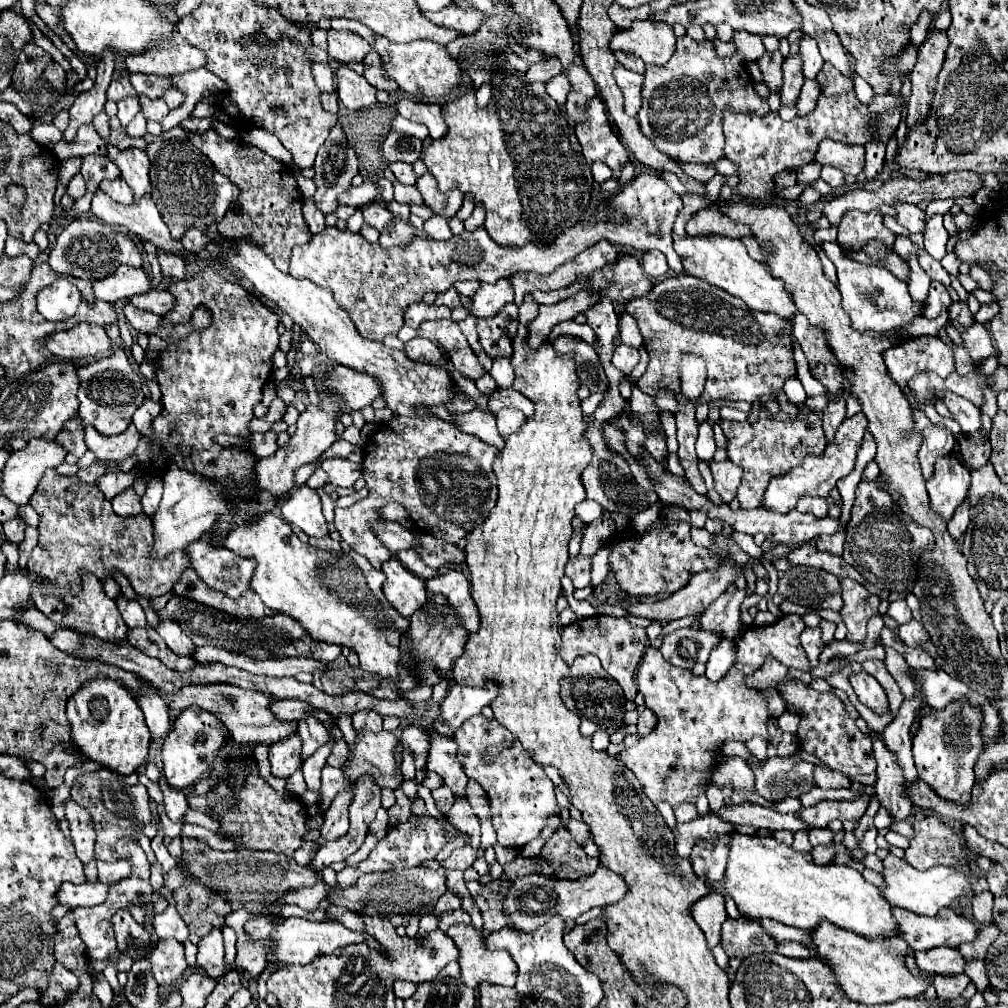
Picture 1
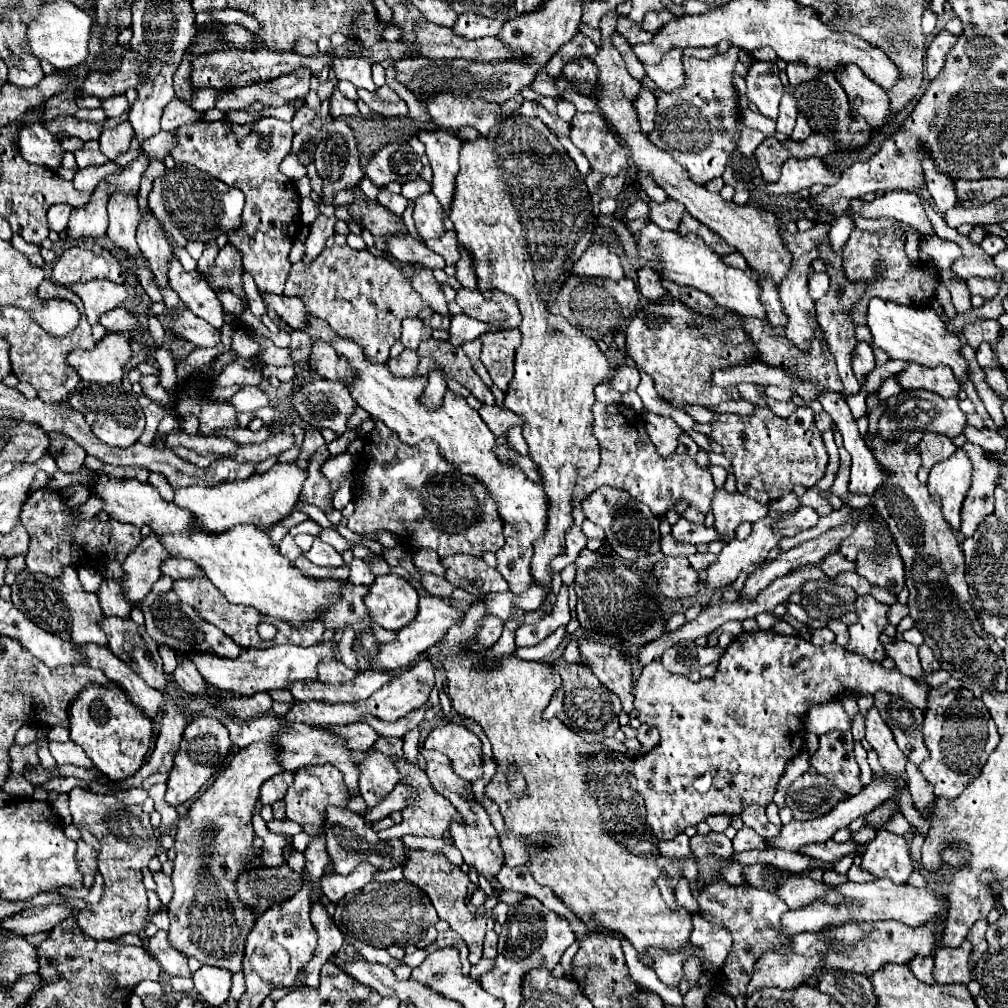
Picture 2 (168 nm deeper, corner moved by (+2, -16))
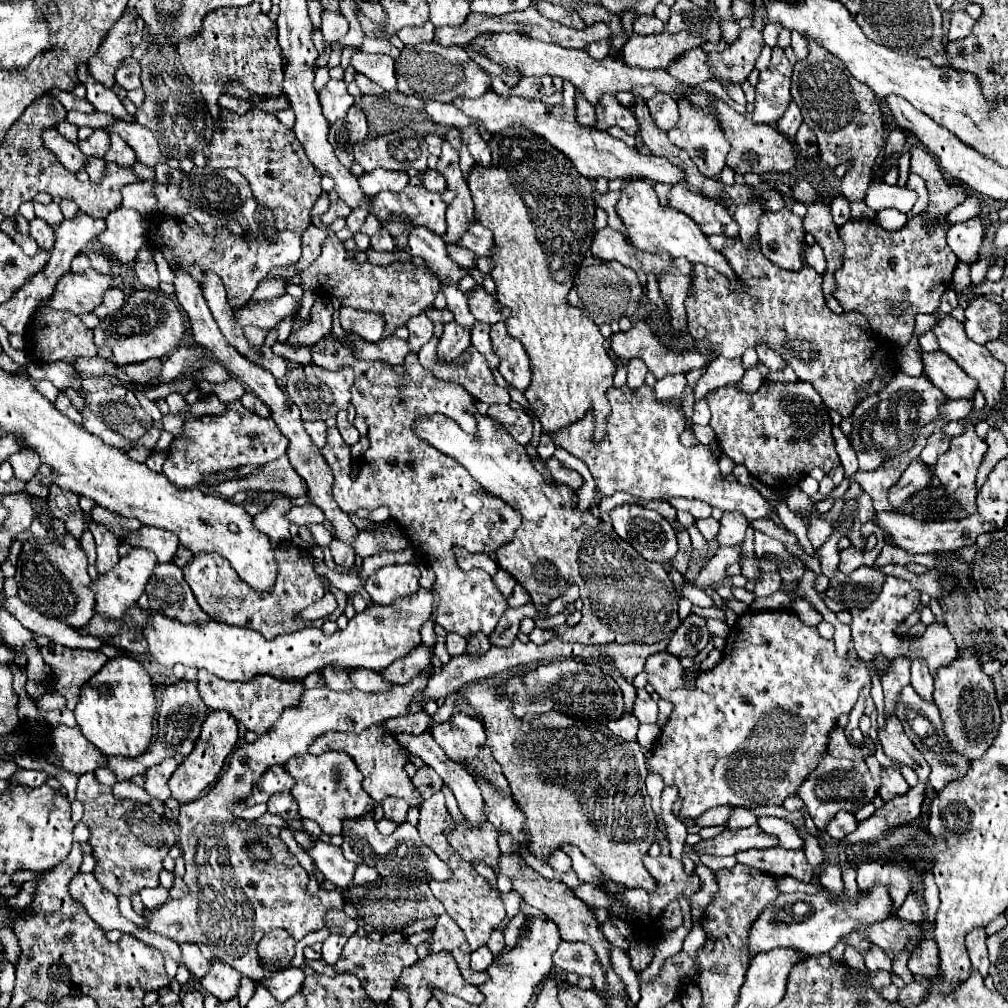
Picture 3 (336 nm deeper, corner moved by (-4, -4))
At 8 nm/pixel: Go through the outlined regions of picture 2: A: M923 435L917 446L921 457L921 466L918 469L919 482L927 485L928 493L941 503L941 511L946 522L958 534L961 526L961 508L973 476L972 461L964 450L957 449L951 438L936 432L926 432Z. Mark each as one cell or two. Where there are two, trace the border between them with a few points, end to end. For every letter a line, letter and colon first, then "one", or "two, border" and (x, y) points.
A: two, border (957, 449), (947, 458), (937, 462), (929, 470), (926, 480), (927, 484)

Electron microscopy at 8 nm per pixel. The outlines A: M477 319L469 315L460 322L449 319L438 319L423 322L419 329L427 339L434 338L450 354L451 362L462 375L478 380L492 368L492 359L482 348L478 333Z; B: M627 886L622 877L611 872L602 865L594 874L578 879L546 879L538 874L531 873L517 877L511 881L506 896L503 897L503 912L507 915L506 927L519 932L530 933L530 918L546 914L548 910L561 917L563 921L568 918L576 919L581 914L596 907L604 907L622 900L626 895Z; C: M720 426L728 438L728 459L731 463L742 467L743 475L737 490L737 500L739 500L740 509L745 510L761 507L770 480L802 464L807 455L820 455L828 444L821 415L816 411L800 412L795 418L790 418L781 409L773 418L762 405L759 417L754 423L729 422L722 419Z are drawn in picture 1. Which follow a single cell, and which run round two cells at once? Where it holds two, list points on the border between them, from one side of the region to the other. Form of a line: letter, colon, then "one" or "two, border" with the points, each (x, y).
A: two, border (457, 323), (467, 343), (475, 353), (479, 364), (485, 370)
B: one
C: one

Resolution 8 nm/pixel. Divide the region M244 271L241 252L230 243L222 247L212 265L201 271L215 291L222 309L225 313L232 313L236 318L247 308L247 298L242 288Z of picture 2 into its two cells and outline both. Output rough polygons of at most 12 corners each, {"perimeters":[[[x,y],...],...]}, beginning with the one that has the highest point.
{"perimeters":[[[228,243],[201,273],[246,302],[241,252]],[[228,289],[215,294],[225,313],[236,318],[247,308],[245,300]]]}

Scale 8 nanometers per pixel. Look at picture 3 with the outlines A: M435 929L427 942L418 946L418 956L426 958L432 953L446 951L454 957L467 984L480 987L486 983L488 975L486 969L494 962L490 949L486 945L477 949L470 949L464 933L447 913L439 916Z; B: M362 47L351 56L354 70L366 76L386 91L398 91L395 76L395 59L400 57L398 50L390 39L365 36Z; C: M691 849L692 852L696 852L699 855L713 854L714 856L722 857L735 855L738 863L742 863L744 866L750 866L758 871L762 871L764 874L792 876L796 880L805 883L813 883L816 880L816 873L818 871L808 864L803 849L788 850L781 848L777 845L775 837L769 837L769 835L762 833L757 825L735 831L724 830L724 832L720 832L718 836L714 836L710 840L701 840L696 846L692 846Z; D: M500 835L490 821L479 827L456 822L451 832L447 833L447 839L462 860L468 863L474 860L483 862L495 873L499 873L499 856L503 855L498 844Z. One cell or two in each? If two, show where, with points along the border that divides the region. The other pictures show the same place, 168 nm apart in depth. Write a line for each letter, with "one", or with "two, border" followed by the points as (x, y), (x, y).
A: two, border (473, 950), (470, 953), (470, 966), (476, 971), (485, 971)
B: two, border (359, 51), (384, 53), (394, 59)
C: two, border (776, 845), (761, 848), (751, 847), (739, 850), (735, 855)
D: one

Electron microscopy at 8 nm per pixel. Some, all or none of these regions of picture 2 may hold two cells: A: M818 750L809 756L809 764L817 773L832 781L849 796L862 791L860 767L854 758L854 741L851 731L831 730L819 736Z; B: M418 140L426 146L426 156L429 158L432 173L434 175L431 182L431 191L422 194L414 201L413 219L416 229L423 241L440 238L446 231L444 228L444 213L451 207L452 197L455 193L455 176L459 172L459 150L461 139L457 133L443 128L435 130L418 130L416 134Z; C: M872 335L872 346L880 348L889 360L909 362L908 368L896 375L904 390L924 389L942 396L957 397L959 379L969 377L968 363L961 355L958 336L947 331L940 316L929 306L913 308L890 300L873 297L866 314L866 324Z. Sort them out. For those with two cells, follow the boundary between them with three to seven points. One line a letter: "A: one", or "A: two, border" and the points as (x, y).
A: one
B: two, border (431, 190), (431, 193), (445, 211)
C: two, border (909, 364), (947, 365), (958, 379)

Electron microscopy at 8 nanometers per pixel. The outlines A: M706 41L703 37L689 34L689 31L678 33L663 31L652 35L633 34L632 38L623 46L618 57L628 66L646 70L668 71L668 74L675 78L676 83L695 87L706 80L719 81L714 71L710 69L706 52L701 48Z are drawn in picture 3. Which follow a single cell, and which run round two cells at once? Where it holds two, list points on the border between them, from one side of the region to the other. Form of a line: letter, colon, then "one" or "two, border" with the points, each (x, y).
A: two, border (700, 47), (690, 48), (679, 56), (667, 70)

